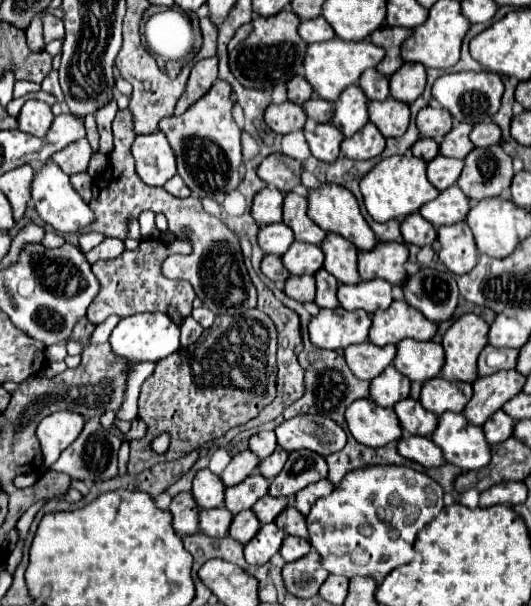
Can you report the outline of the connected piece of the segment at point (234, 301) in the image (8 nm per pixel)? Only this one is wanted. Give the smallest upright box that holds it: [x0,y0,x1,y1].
[80,110,256,316]

